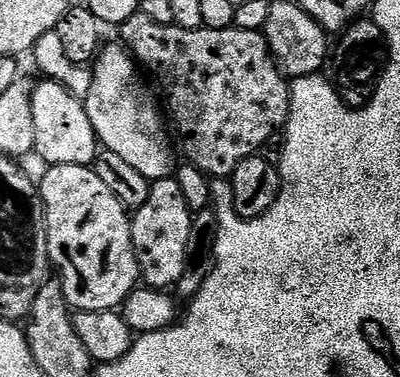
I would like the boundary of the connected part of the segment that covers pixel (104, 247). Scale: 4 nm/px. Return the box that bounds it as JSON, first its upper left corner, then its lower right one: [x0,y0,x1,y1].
[40,165,140,311]

